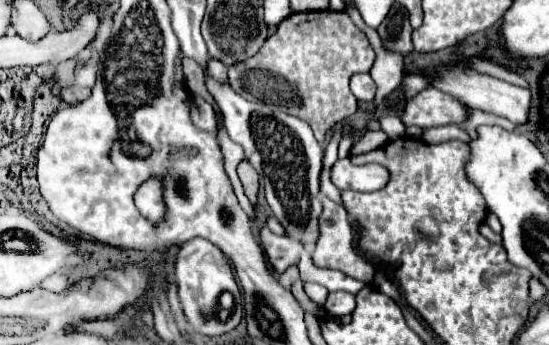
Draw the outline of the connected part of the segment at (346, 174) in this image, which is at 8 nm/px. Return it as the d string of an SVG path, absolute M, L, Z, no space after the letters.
M338 158L330 168L330 180L340 190L376 192L388 182L388 170L382 164L356 166L348 158Z

